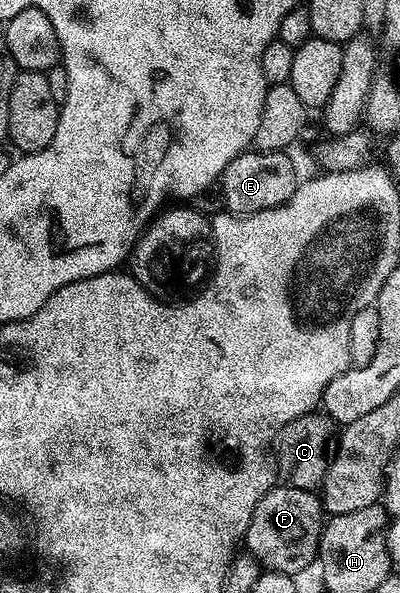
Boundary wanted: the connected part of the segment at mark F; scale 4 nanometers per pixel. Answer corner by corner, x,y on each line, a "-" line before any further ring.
285,483
275,484
264,499
256,503
256,511
252,511
252,523
248,523
244,542
245,552
252,554
263,570
299,575
315,564
323,524
324,510
317,492

